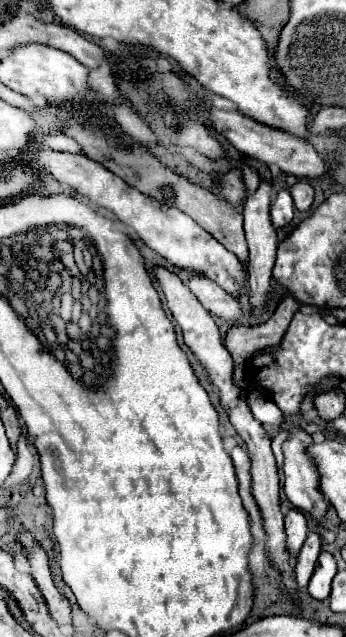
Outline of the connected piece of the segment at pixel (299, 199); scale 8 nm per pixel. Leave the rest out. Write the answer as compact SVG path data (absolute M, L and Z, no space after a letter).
M296 182L296 184L292 186L290 194L292 194L294 206L296 206L298 210L302 210L302 212L308 210L308 208L312 206L312 202L314 202L314 188L312 188L308 182Z

